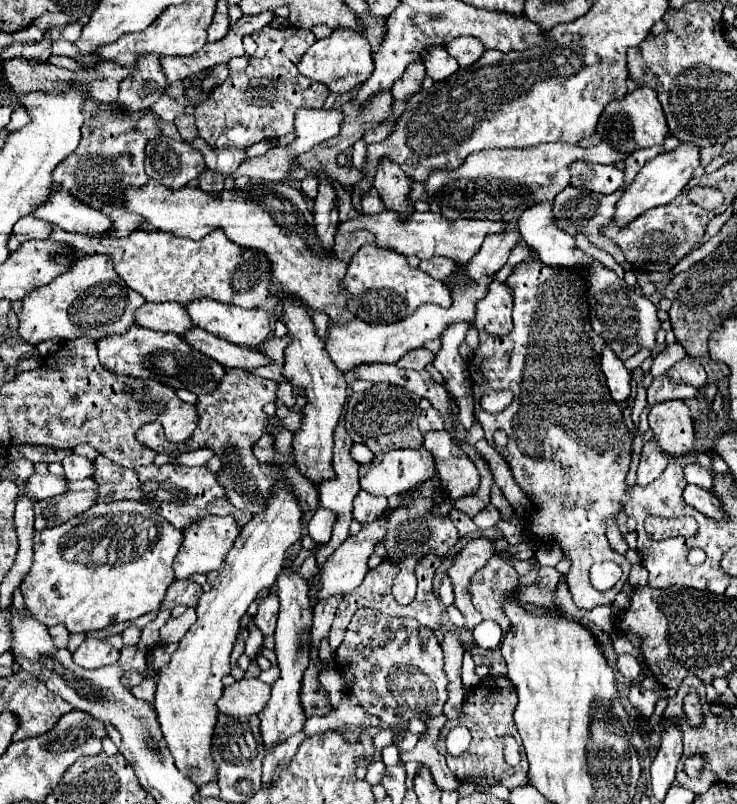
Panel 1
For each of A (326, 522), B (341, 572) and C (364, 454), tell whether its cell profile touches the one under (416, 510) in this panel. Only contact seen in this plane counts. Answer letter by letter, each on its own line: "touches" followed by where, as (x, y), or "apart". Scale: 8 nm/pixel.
A: apart
B: touches (385, 528)
C: apart

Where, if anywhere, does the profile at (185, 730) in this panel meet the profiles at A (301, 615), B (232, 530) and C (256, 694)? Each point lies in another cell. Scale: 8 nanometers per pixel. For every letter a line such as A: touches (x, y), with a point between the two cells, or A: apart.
A: touches (281, 571)
B: touches (230, 549)
C: touches (218, 700)

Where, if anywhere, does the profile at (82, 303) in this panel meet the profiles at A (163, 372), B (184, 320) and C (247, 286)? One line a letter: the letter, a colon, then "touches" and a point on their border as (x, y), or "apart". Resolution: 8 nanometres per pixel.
A: touches (116, 334)
B: touches (135, 312)
C: touches (116, 272)

